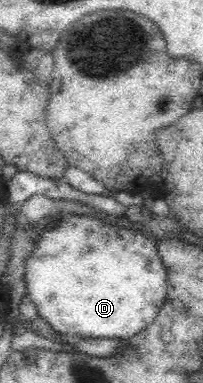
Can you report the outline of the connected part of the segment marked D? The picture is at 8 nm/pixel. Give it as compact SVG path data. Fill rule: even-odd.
M74 215L69 220L55 222L56 226L52 226L50 230L46 229L42 236L42 239L37 243L38 247L29 254L26 262L26 270L24 271L24 277L27 283L27 296L36 305L39 316L46 320L56 333L63 335L75 335L76 337L84 338L101 338L106 340L126 340L132 338L135 334L141 333L142 330L146 330L148 325L152 323L158 312L162 309L164 302L166 301L166 294L168 294L168 286L166 277L166 270L162 265L162 260L158 255L158 249L156 249L156 240L142 233L136 233L134 230L126 229L124 227L114 226L112 224L106 224L99 218L92 218L89 216Z

